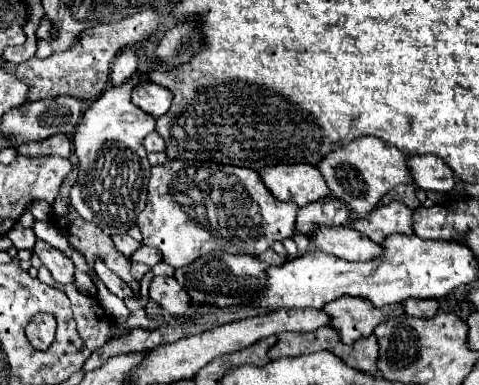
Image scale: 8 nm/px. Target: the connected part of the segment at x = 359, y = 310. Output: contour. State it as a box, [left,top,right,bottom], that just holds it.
[323,296,391,344]

